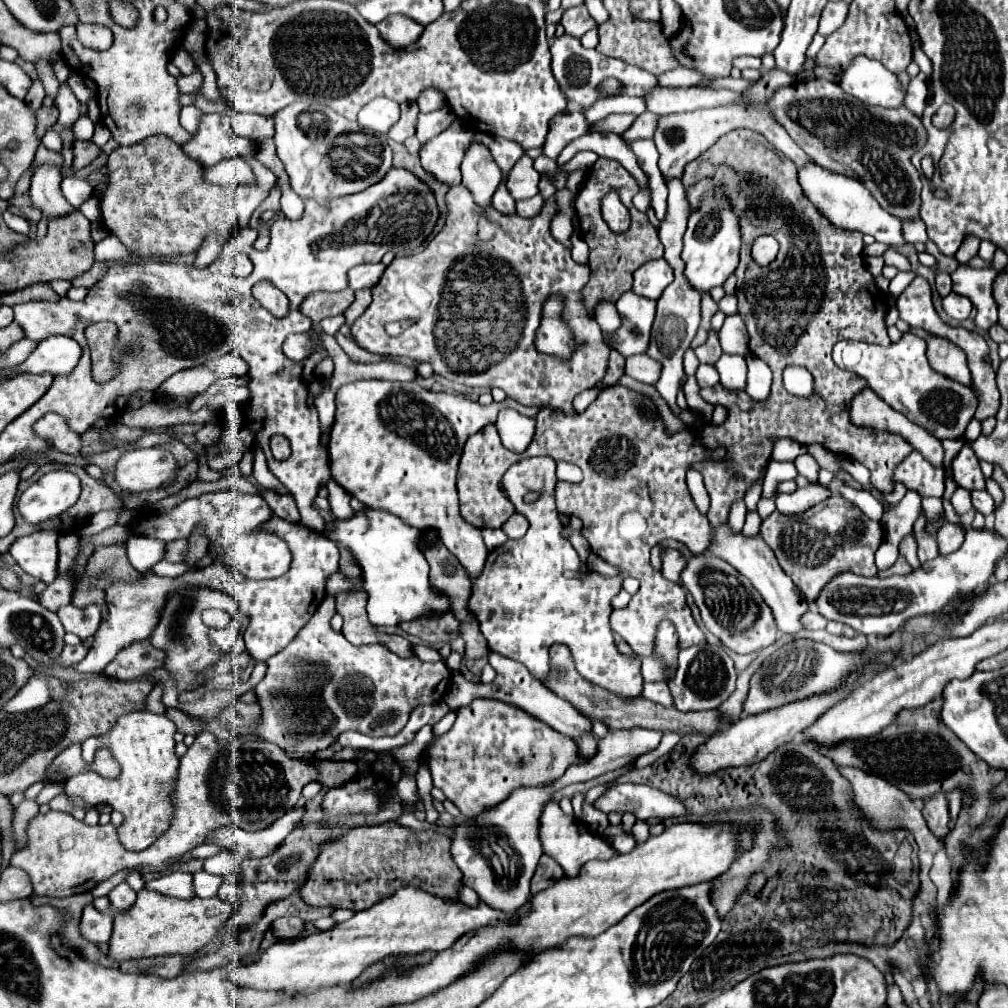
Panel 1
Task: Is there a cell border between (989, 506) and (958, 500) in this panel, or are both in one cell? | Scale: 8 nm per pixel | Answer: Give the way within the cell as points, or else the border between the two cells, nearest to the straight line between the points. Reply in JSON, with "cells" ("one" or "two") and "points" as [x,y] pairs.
{"cells":"two","points":[[972,491],[970,493],[970,499],[972,499],[973,508]]}

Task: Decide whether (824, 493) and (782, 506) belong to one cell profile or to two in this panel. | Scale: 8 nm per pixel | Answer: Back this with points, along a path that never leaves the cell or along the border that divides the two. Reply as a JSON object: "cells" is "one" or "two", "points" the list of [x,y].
{"cells":"one","points":[[803,498]]}

